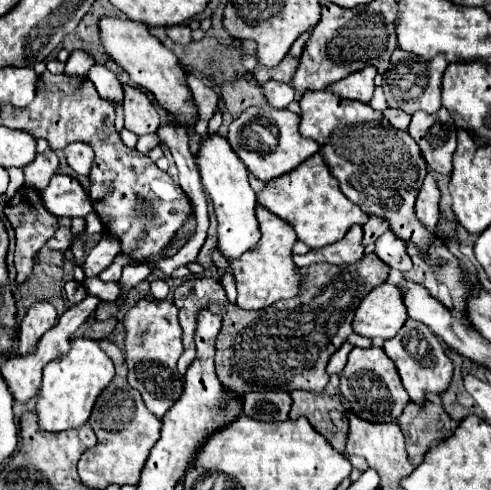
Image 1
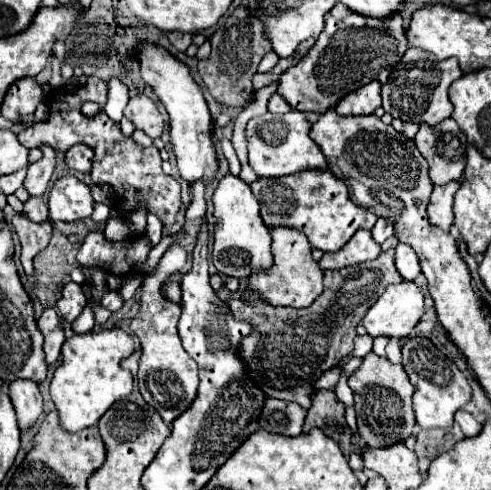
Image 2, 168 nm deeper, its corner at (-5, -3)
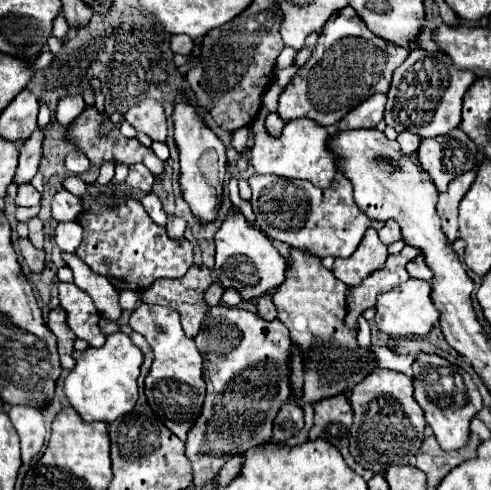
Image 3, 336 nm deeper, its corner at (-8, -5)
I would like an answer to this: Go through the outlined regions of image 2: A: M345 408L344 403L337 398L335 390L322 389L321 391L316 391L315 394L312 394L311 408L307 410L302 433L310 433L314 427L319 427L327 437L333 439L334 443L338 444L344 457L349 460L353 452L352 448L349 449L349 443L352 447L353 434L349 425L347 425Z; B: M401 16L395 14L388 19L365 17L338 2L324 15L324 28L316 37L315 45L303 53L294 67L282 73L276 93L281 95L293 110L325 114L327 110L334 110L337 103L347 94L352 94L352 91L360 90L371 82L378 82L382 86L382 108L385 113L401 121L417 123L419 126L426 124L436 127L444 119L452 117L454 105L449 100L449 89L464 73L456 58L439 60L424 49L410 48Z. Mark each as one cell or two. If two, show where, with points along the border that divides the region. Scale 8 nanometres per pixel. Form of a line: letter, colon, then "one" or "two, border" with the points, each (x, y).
A: one
B: two, border (409, 47), (390, 70), (387, 80), (381, 85)

